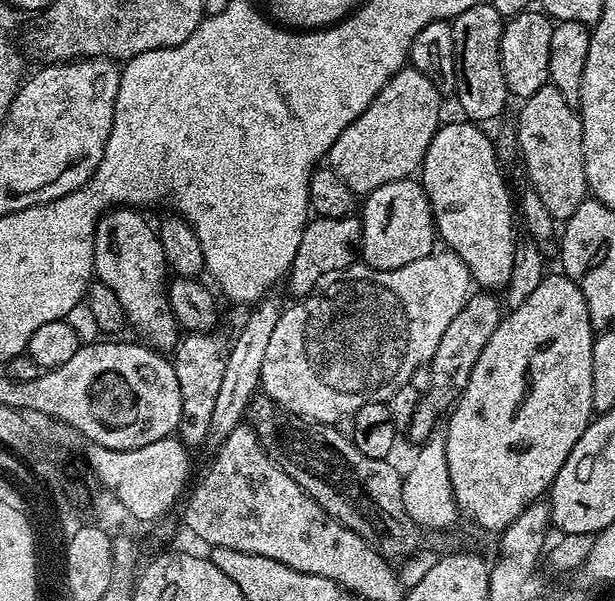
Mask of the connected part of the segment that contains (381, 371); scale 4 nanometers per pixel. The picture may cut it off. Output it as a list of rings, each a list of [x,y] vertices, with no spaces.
[[[433,251],[429,257],[423,257],[414,263],[406,263],[406,267],[398,267],[394,271],[378,271],[363,263],[351,265],[339,274],[340,285],[325,284],[319,291],[313,291],[307,297],[301,297],[292,303],[296,305],[289,304],[278,319],[278,327],[274,327],[274,335],[270,335],[270,344],[266,347],[266,363],[262,364],[259,386],[263,396],[269,397],[275,405],[281,405],[287,413],[296,413],[308,421],[321,421],[323,425],[336,425],[343,417],[344,420],[351,418],[352,414],[366,407],[366,403],[388,403],[400,387],[405,387],[415,378],[414,375],[420,368],[421,372],[431,362],[434,351],[438,351],[438,341],[445,334],[446,327],[450,327],[454,315],[462,311],[462,307],[474,292],[474,282],[466,263],[462,263],[462,259],[458,259],[454,252],[440,252]]]

